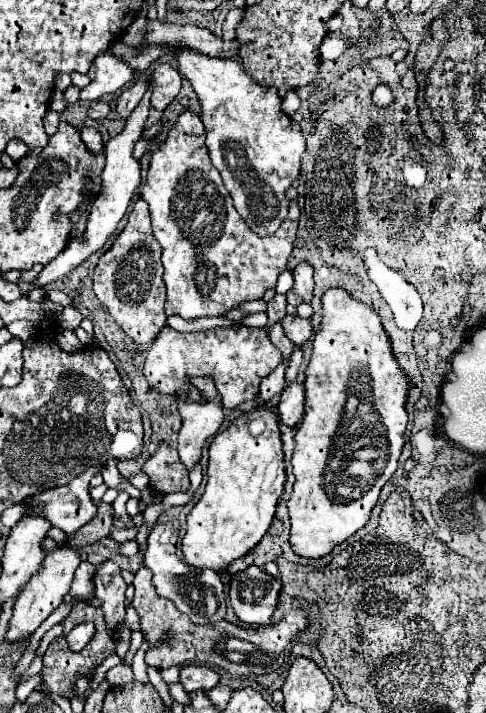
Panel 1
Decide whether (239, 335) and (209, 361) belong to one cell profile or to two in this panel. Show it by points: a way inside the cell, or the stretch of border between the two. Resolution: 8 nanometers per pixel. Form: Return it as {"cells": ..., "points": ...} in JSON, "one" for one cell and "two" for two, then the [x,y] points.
{"cells":"one","points":[[223,351]]}

